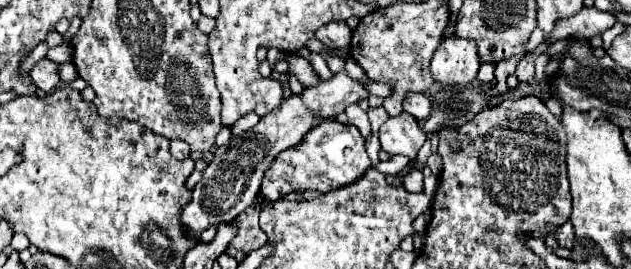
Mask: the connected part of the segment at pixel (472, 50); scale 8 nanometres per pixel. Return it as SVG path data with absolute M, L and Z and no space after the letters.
M458 35L446 37L432 57L430 71L436 81L448 85L470 85L476 81L476 71L480 67L478 45L472 39L462 39Z

